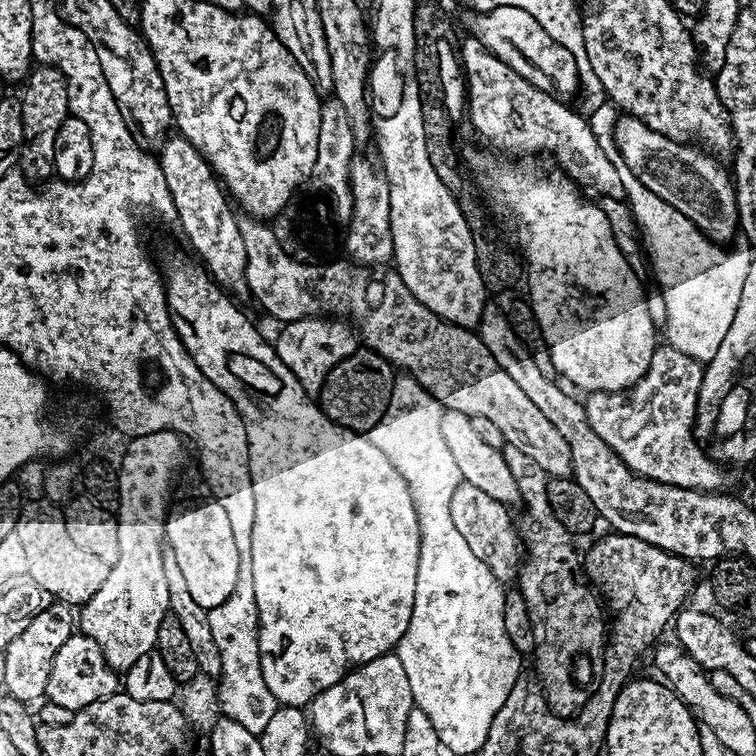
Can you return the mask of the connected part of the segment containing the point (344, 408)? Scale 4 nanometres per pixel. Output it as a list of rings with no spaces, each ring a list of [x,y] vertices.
[[[358,350],[330,370],[318,393],[318,403],[335,424],[367,434],[374,426],[378,426],[378,422],[382,422],[395,381],[393,366],[385,356],[379,356],[371,350]]]

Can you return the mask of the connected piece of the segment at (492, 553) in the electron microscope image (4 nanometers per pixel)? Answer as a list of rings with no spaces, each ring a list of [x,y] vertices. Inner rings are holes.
[[[461,483],[454,490],[454,498],[450,500],[450,514],[454,518],[454,527],[462,533],[462,538],[470,545],[470,551],[490,566],[490,574],[502,582],[515,581],[520,574],[520,566],[526,555],[518,531],[517,521],[512,521],[509,505],[498,502],[498,498],[490,498],[478,486]]]

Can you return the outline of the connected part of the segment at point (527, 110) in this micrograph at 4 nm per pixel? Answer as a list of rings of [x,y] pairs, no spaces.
[[[468,38],[468,41],[458,48],[460,66],[464,73],[466,85],[466,120],[472,123],[472,128],[484,140],[489,140],[491,147],[496,150],[503,150],[508,154],[520,154],[516,152],[552,152],[552,156],[561,164],[563,175],[567,179],[583,186],[585,189],[597,188],[600,192],[621,191],[617,161],[598,146],[598,138],[594,138],[594,130],[588,125],[587,119],[579,116],[572,108],[567,108],[563,99],[551,96],[549,92],[538,90],[526,78],[514,74],[506,62],[502,62],[482,42],[475,38]]]

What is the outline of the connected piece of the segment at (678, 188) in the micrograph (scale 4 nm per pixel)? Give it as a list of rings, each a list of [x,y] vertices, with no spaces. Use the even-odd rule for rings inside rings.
[[[627,114],[621,115],[614,124],[616,137],[615,151],[620,152],[619,159],[646,186],[646,190],[654,190],[662,202],[670,202],[674,210],[682,210],[690,222],[699,228],[713,242],[728,242],[732,235],[738,232],[738,217],[736,214],[736,189],[731,175],[728,176],[715,164],[713,157],[707,151],[693,146],[688,142],[673,140],[671,136],[663,136],[647,128],[642,121]]]

